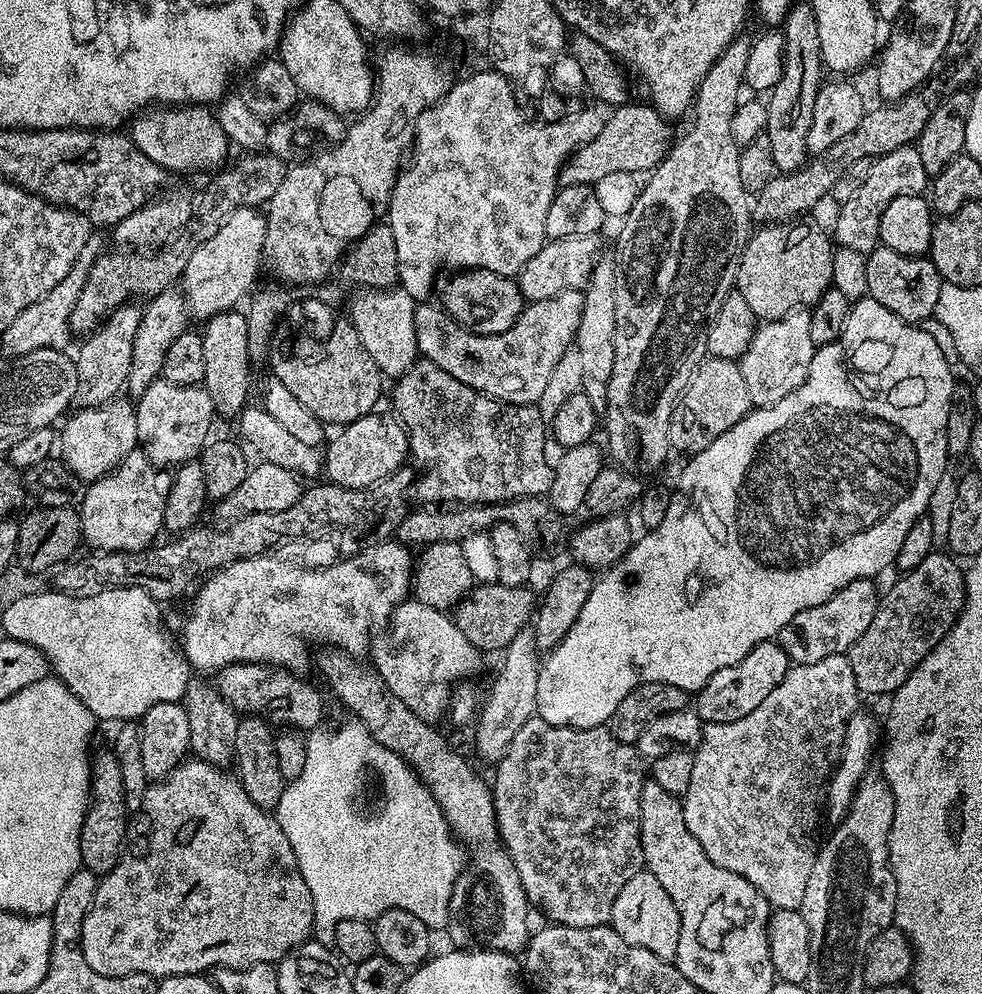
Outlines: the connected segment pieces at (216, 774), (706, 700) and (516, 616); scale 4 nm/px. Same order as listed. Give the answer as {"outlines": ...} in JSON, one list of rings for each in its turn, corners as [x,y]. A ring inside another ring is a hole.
{"outlines":[[[[189,758],[164,779],[149,783],[139,813],[134,822],[128,825],[124,851],[120,853],[114,870],[99,877],[94,902],[88,907],[82,922],[80,949],[86,958],[86,966],[90,966],[90,970],[98,970],[98,974],[128,976],[131,972],[137,972],[153,978],[182,974],[199,976],[218,968],[246,969],[255,964],[275,965],[283,960],[284,955],[313,935],[313,922],[314,902],[310,898],[310,886],[306,886],[306,878],[302,878],[298,870],[294,846],[290,846],[290,838],[286,838],[282,826],[278,826],[275,815],[269,809],[259,808],[254,802],[250,802],[250,794],[246,794],[239,779],[231,771],[208,764],[205,760]]],[[[775,639],[762,642],[754,646],[754,650],[750,650],[742,662],[726,666],[726,670],[718,670],[718,674],[714,674],[710,682],[706,682],[706,686],[695,693],[694,711],[705,724],[738,722],[738,718],[746,718],[750,710],[758,710],[758,706],[762,706],[762,701],[770,694],[770,690],[774,690],[774,686],[786,678],[789,667],[788,655],[779,642]]],[[[499,582],[495,584],[476,584],[472,591],[456,605],[454,619],[458,630],[466,634],[466,638],[481,653],[499,653],[507,648],[509,642],[524,628],[533,623],[538,609],[537,593],[531,592],[531,587],[515,588]]]]}

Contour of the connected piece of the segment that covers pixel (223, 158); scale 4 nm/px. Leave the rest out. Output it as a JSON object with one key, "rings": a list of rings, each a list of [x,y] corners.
{"rings":[[[198,104],[160,106],[155,110],[145,111],[131,121],[130,135],[132,146],[142,150],[142,154],[146,154],[152,162],[158,162],[158,166],[162,166],[165,173],[168,174],[172,174],[172,172],[210,172],[209,174],[212,174],[223,169],[230,160],[228,157],[228,148],[230,149],[228,136],[216,121],[215,115],[207,107]]]}

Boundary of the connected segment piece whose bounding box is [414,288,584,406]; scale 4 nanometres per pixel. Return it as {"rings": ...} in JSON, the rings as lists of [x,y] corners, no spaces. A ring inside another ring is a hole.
{"rings":[[[571,288],[554,298],[531,301],[510,330],[489,336],[479,336],[461,328],[443,307],[433,304],[417,303],[414,314],[416,349],[423,359],[434,362],[434,366],[442,366],[446,374],[454,374],[458,382],[483,392],[491,400],[536,406],[558,358],[573,347],[576,331],[582,322],[584,294]]]}

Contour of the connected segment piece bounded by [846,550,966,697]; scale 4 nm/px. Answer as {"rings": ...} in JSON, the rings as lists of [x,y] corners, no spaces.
{"rings":[[[934,550],[926,558],[922,558],[919,566],[914,570],[897,575],[896,581],[885,591],[880,598],[880,605],[870,621],[870,627],[866,634],[858,638],[848,649],[846,655],[850,662],[850,670],[854,670],[854,682],[857,693],[868,696],[884,696],[896,692],[910,678],[910,674],[946,638],[946,634],[954,626],[954,622],[960,617],[964,608],[964,577],[963,567],[959,568],[957,561],[947,551]]]}

